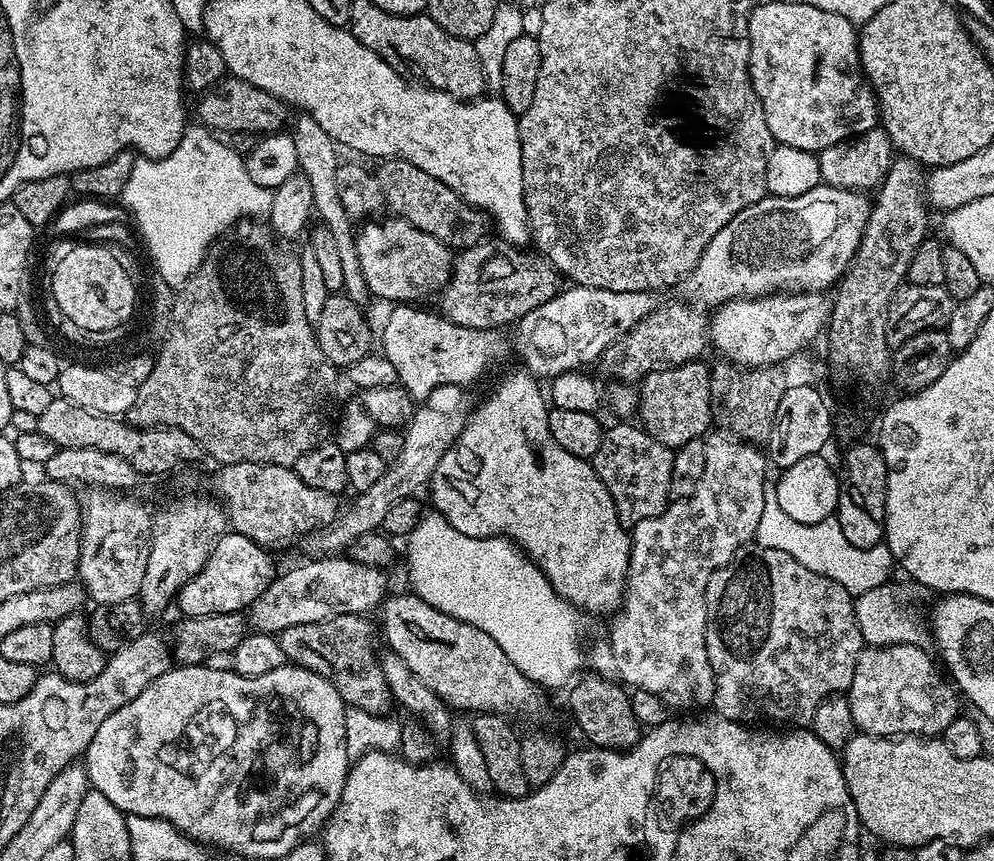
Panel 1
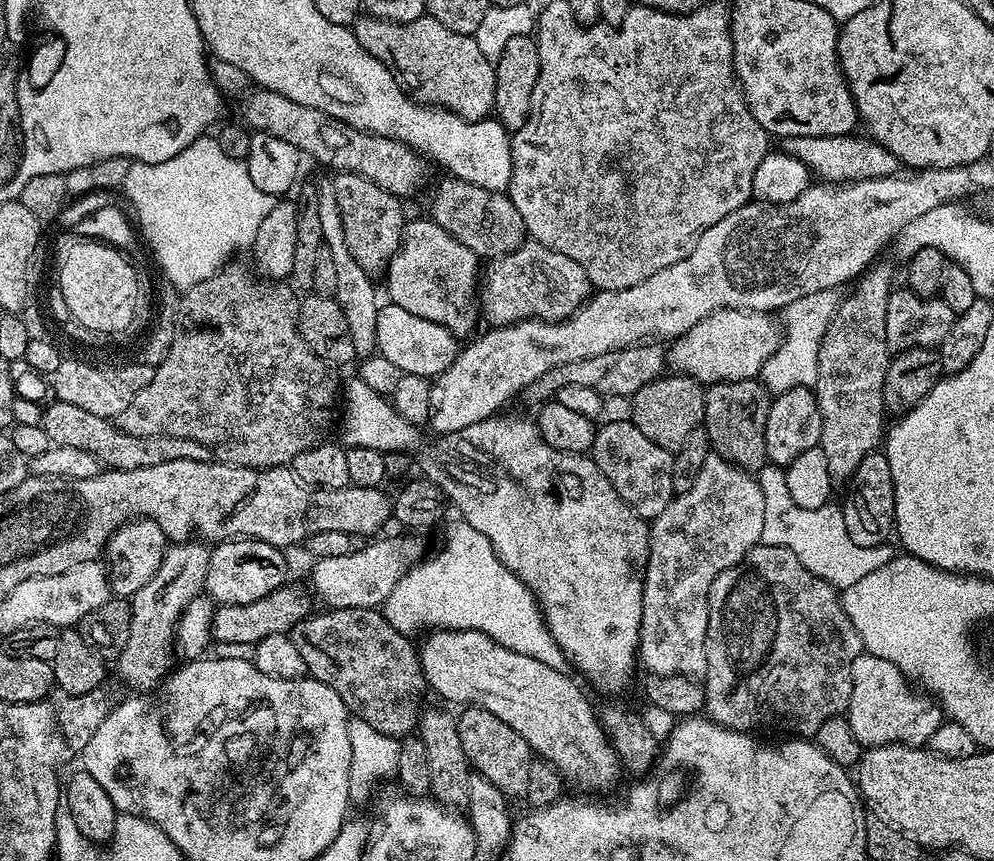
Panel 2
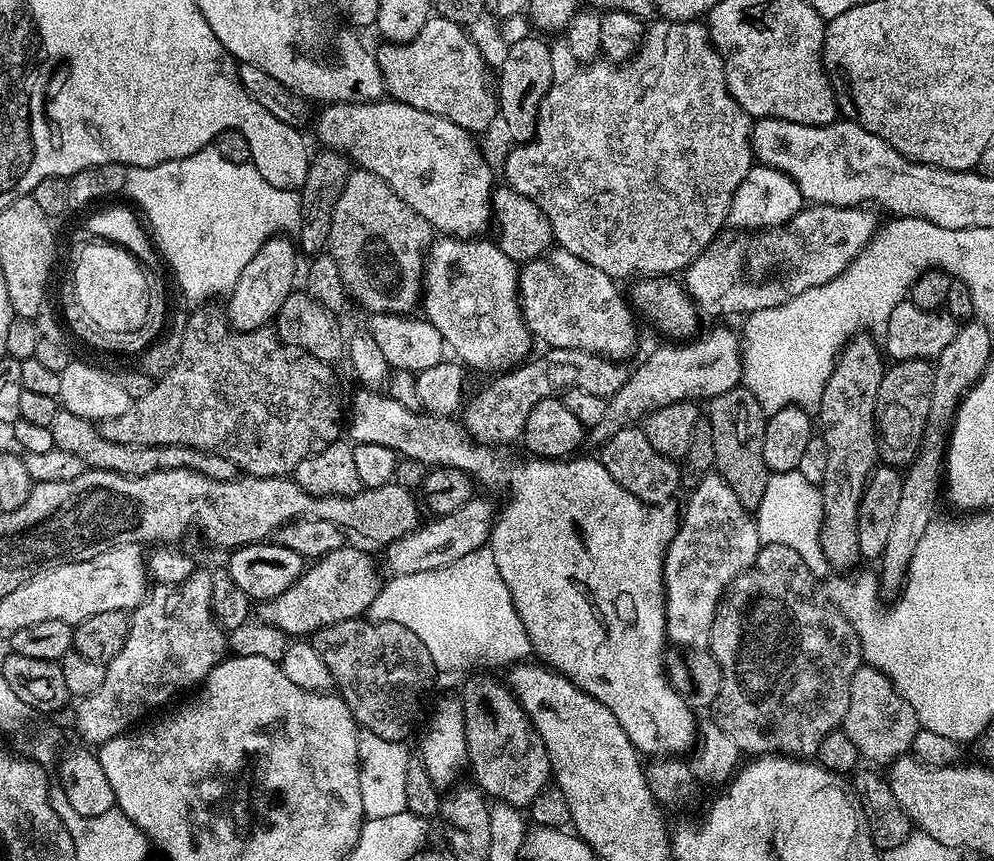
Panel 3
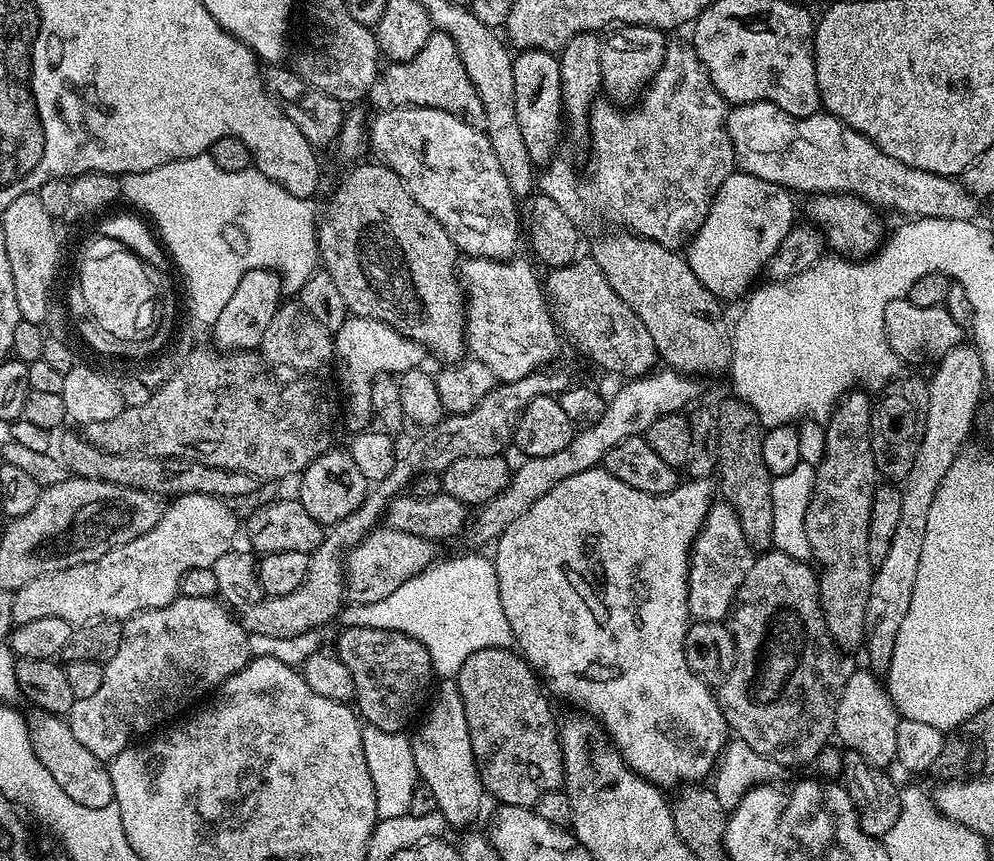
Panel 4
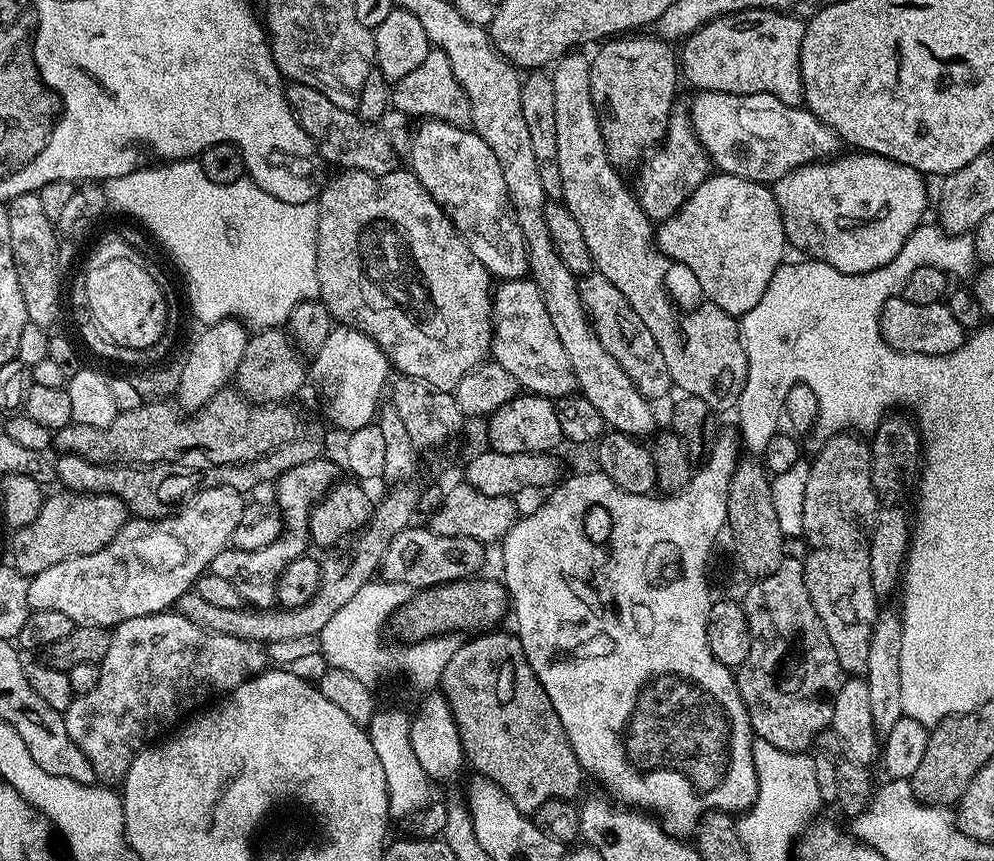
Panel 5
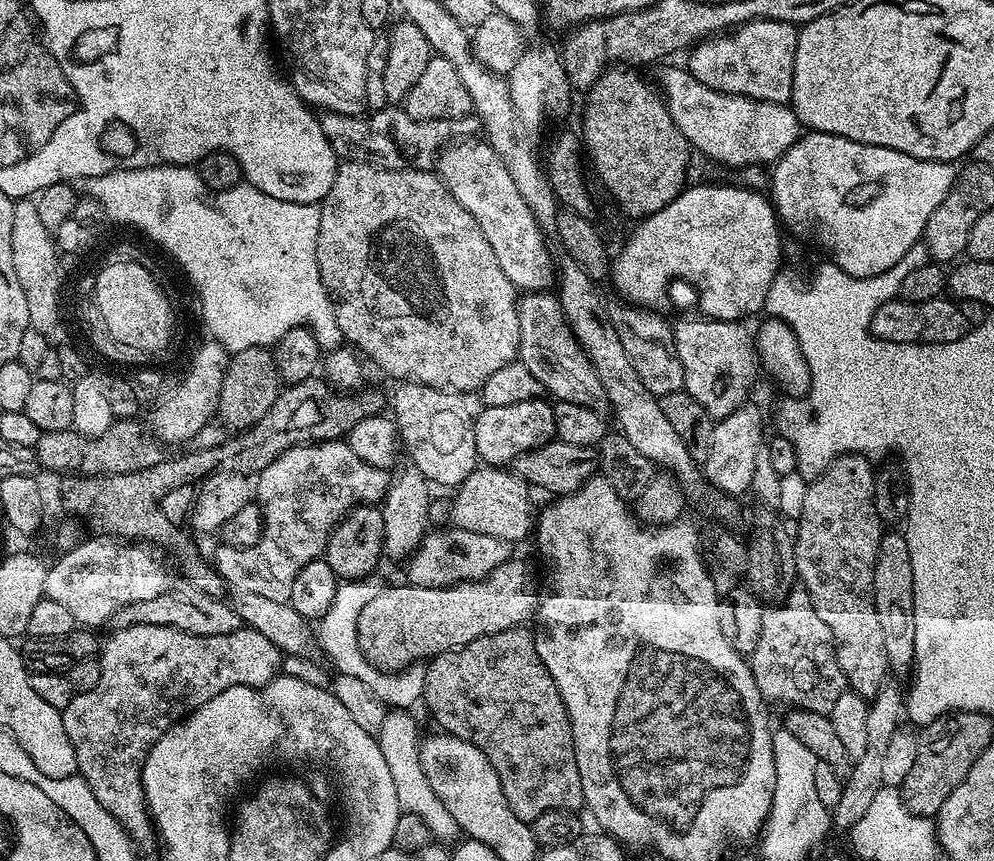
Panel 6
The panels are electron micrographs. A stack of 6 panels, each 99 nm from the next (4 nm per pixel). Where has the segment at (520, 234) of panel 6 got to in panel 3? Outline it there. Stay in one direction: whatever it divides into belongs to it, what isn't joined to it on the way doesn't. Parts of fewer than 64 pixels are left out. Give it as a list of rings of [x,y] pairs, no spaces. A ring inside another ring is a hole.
[[[391,98],[367,104],[329,104],[314,116],[316,136],[325,149],[348,157],[356,168],[378,174],[437,233],[480,238],[492,219],[492,168],[462,126],[414,110]]]

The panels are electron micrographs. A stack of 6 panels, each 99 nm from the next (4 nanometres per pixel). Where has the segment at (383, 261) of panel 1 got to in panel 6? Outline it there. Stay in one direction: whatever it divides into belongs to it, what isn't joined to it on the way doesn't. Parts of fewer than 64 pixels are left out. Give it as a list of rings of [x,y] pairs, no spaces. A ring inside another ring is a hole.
[[[548,290],[530,292],[519,297],[518,307],[519,363],[524,364],[526,370],[530,370],[534,378],[538,378],[538,382],[542,382],[549,397],[566,402],[578,402],[587,408],[603,409],[606,404],[604,387],[598,378],[596,368],[588,361],[587,354],[570,330],[564,311],[560,309],[559,299]]]

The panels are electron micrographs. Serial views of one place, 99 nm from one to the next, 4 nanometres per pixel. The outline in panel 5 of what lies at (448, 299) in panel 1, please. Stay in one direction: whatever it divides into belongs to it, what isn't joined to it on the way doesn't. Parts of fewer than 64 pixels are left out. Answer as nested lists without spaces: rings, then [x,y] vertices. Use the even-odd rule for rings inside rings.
[[[591,271],[579,281],[580,301],[588,312],[588,319],[592,322],[592,329],[598,334],[598,342],[610,350],[614,362],[626,370],[630,382],[638,386],[638,390],[650,402],[657,402],[668,391],[673,391],[672,375],[666,370],[666,358],[662,358],[662,350],[658,342],[654,342],[654,334],[646,330],[646,322],[634,314],[634,310],[626,302],[622,290],[610,282],[598,271]]]

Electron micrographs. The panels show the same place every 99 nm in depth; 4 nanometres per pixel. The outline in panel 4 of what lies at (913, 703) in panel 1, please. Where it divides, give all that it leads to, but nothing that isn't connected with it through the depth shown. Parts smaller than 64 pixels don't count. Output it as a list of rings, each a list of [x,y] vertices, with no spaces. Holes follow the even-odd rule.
[[[852,670],[846,678],[846,686],[842,686],[842,694],[838,698],[838,710],[836,711],[835,739],[847,751],[862,754],[866,762],[870,762],[877,770],[884,770],[887,764],[896,764],[896,736],[898,734],[898,722],[902,719],[897,712],[894,702],[888,696],[887,687],[876,680],[877,677],[871,671],[858,672]]]

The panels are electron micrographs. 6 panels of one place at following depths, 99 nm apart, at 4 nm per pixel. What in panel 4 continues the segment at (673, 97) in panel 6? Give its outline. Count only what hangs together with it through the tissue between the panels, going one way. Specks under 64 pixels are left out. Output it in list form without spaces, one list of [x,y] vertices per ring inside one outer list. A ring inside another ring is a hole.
[[[750,102],[749,104],[737,104],[728,113],[728,133],[730,134],[730,142],[734,148],[734,158],[736,159],[736,168],[741,172],[750,174],[754,178],[762,178],[766,182],[774,182],[781,184],[783,188],[791,190],[793,193],[799,194],[819,194],[822,192],[835,192],[837,194],[851,194],[857,196],[859,200],[865,200],[867,204],[875,206],[877,209],[889,208],[892,212],[901,212],[904,218],[932,218],[932,219],[962,219],[975,221],[977,197],[972,196],[964,189],[963,183],[959,179],[951,176],[939,176],[938,174],[930,174],[926,170],[918,170],[906,166],[902,162],[898,162],[894,158],[890,158],[890,154],[882,154],[882,150],[878,150],[878,146],[874,146],[874,142],[870,142],[870,138],[866,138],[862,134],[858,134],[850,126],[846,126],[836,116],[830,116],[827,112],[821,110],[815,112],[813,116],[791,116],[782,111],[778,106],[774,106],[768,102]]]

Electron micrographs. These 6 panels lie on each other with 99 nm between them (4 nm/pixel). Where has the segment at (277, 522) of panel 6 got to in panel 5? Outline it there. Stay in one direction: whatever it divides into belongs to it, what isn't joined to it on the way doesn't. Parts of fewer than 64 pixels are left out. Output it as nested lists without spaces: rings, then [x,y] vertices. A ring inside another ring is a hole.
[[[317,458],[310,462],[302,462],[302,466],[294,466],[294,470],[286,470],[280,479],[275,481],[276,497],[274,503],[284,518],[284,531],[270,546],[262,546],[262,550],[238,550],[231,546],[224,549],[218,558],[214,558],[210,571],[218,574],[218,578],[226,578],[234,590],[238,590],[241,601],[254,608],[277,607],[276,587],[278,578],[294,558],[305,555],[310,548],[308,535],[308,519],[312,507],[328,495],[333,484],[337,483],[336,468],[325,458]]]

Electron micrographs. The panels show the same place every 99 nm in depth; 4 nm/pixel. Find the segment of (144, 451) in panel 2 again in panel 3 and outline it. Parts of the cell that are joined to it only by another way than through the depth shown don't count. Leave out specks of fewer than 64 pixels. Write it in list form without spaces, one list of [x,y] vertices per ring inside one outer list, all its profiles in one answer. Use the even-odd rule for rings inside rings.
[[[57,410],[54,422],[48,427],[54,434],[54,448],[66,450],[69,454],[78,454],[82,458],[85,469],[101,472],[117,472],[123,476],[141,476],[158,472],[161,468],[182,468],[186,462],[197,459],[198,453],[192,448],[175,448],[174,446],[122,446],[122,442],[110,442],[102,438],[99,427],[86,418],[78,418],[78,414],[70,414]]]

